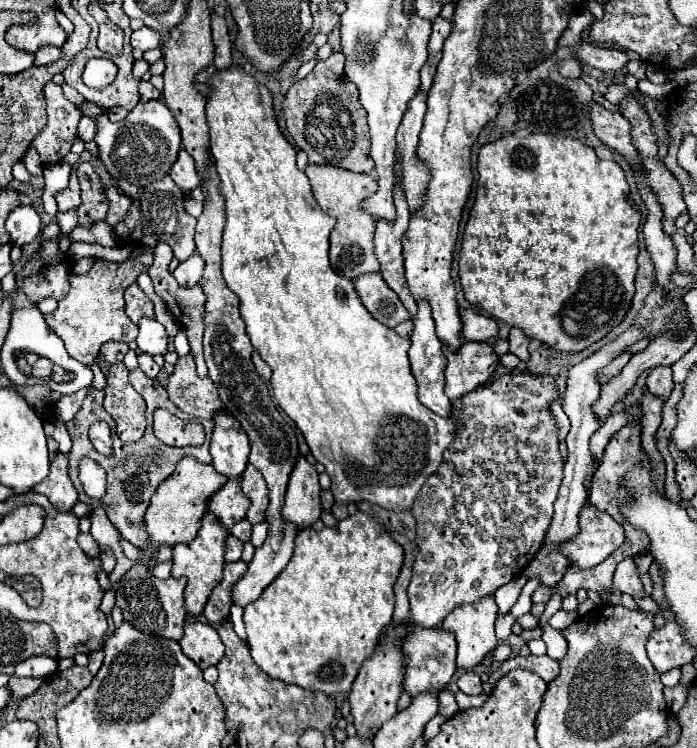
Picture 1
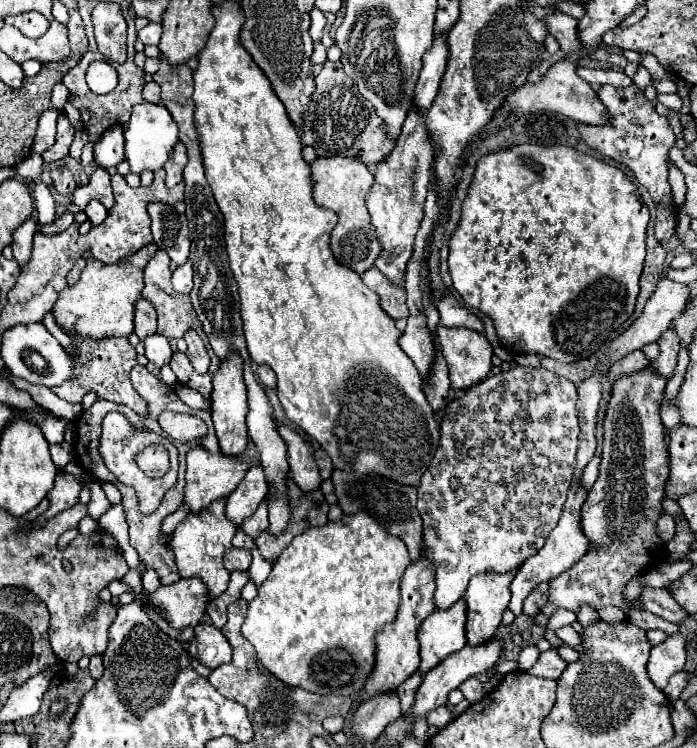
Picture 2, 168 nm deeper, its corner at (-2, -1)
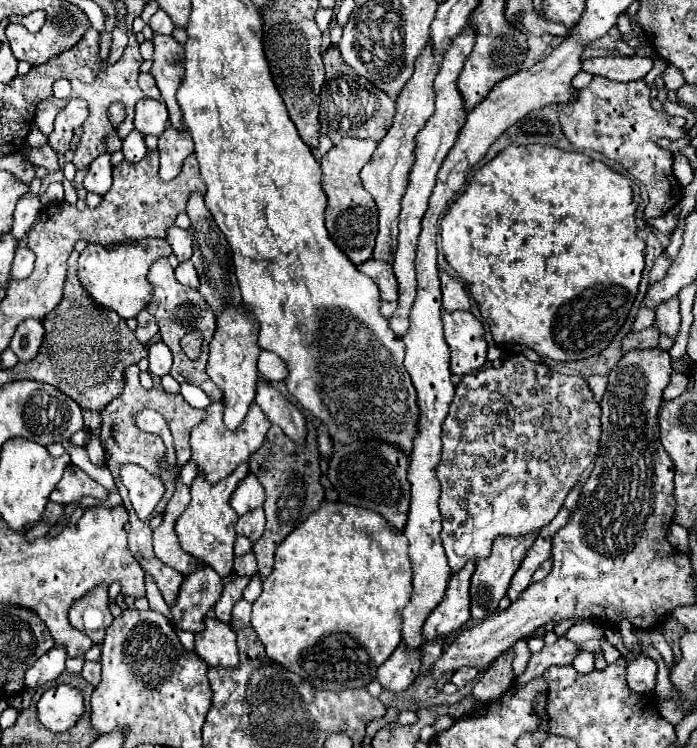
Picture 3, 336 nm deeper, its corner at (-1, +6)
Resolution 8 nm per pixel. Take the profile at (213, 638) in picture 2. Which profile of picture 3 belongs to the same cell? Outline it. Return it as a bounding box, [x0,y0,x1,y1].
[195,617,239,667]

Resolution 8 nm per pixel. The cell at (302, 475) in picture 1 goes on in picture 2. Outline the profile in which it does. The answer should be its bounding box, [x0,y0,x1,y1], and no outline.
[278,422,320,492]

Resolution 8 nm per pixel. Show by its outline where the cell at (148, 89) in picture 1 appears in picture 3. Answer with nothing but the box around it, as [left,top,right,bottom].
[139,73,161,99]

